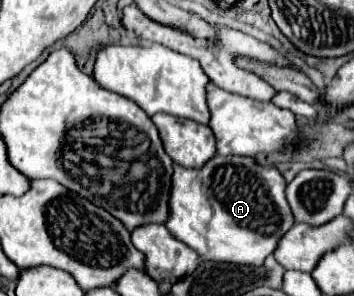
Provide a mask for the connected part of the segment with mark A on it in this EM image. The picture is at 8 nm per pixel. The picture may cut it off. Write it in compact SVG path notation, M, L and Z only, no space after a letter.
M214 156L202 168L180 168L174 164L172 176L172 216L166 228L172 236L190 246L202 260L264 266L264 260L276 250L280 238L296 224L290 204L286 200L286 180L276 166L260 164L252 156Z

